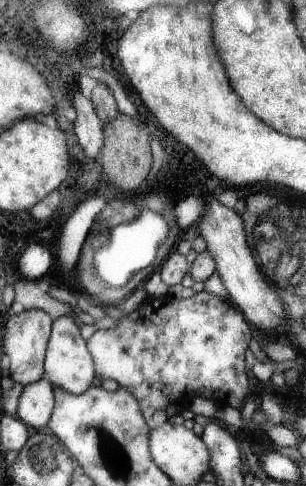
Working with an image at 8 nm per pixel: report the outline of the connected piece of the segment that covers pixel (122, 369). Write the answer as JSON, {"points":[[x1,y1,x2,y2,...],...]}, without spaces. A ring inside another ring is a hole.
{"points":[[205,290,180,300,170,297,169,293,161,297,147,295,146,298,146,302,141,302,135,310,120,318,115,327,98,329,88,339,96,374,102,380,116,380,119,386,124,386,132,392,132,396,136,396,151,430,167,421,166,406,170,403,187,406,196,397,217,400,241,410,250,389,248,374,244,370,244,356,250,338,256,335,255,330,250,330,243,313,228,299]]}

